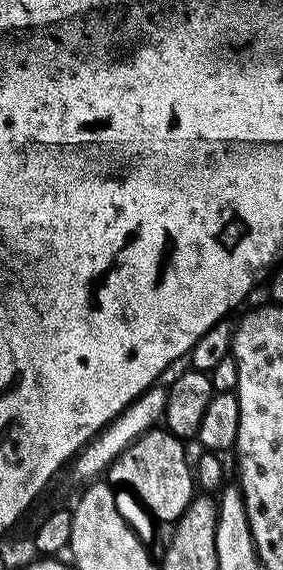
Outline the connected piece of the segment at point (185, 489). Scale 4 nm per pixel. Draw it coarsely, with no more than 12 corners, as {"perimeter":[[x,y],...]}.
{"perimeter":[[151,429],[108,468],[173,524],[196,494],[187,444]]}

